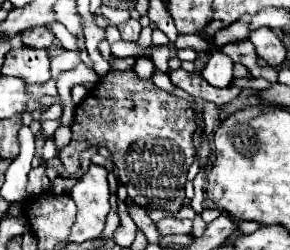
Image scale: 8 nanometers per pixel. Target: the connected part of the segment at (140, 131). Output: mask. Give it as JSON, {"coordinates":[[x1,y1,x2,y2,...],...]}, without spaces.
{"coordinates":[[108,71,104,77,96,81,96,85,88,91,86,99,76,107,74,123,72,123,72,141,62,149,60,159,68,175,74,175,78,169,78,157,88,147,106,147,112,153,112,163,120,173,120,181,124,187,134,187,134,193,127,191,128,197,146,209,164,209,168,213,178,213,184,203,184,187,190,165,194,163,196,149,192,145,194,133,194,117,188,103,176,95,170,95,158,89,152,79,140,79,134,71]]}

